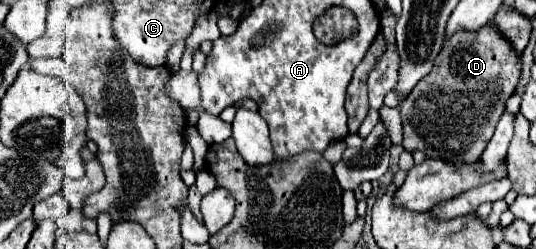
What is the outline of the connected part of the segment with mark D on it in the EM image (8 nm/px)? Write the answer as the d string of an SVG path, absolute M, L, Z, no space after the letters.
M484 25L478 31L456 31L442 47L432 71L410 91L410 95L400 103L402 115L402 147L410 153L424 151L432 159L450 159L454 167L474 165L488 141L494 135L496 123L504 113L504 103L510 99L520 77L520 57L512 51L506 39L492 27Z

